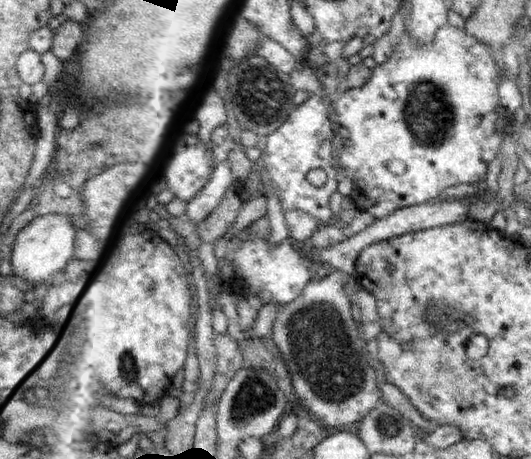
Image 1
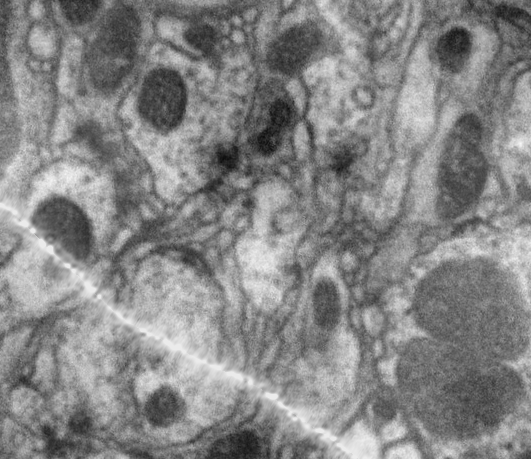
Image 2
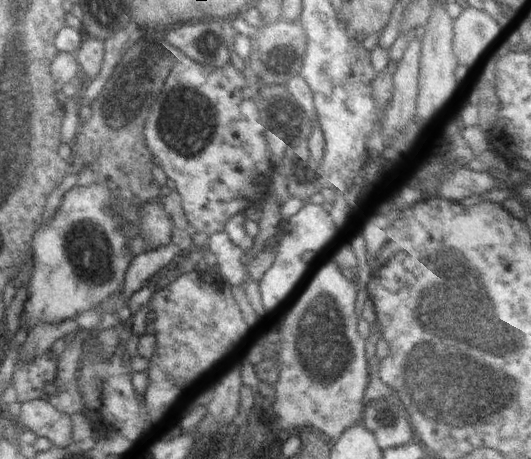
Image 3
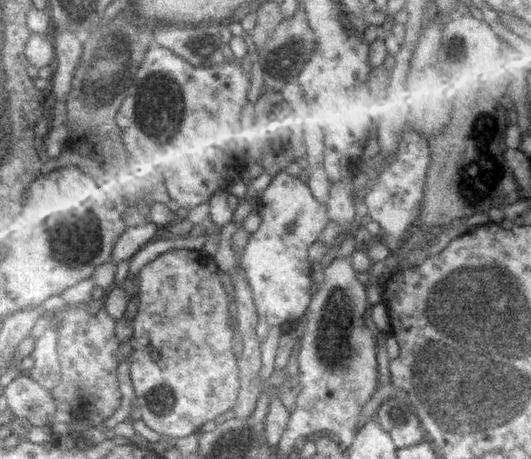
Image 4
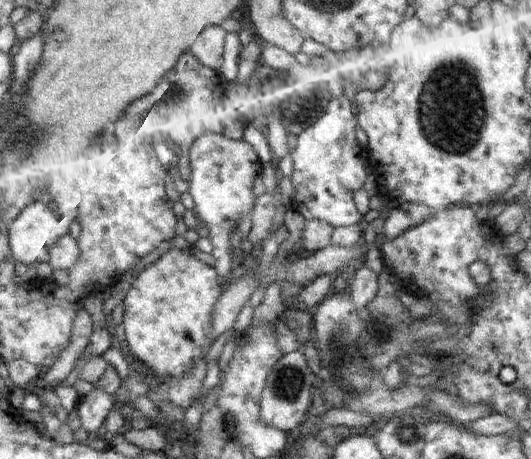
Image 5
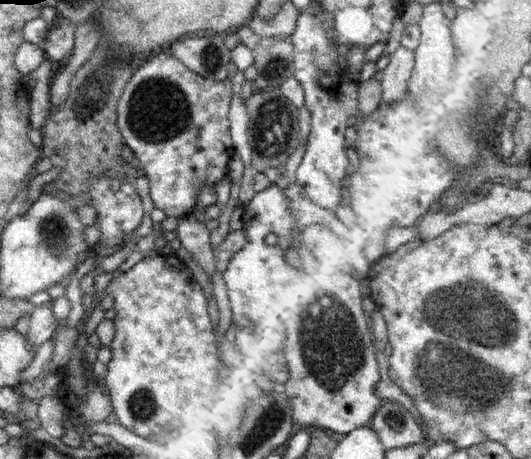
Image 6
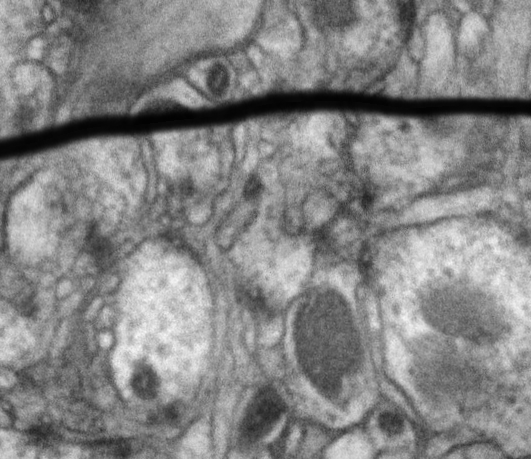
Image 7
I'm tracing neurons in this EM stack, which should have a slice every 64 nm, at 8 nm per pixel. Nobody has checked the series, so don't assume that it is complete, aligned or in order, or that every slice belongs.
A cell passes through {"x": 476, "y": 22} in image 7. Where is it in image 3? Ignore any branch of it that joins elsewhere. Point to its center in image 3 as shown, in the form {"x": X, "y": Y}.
{"x": 477, "y": 41}

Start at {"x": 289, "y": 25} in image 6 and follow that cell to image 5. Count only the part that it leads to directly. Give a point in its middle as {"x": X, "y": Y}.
{"x": 265, "y": 11}

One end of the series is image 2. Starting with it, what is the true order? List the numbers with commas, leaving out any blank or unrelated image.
2, 4, 3, 6, 7, 1, 5

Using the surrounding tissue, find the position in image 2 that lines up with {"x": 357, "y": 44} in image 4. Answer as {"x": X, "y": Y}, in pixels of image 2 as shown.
{"x": 357, "y": 37}

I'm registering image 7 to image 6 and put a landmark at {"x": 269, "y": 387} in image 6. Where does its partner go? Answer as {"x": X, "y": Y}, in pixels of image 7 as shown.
{"x": 266, "y": 385}

